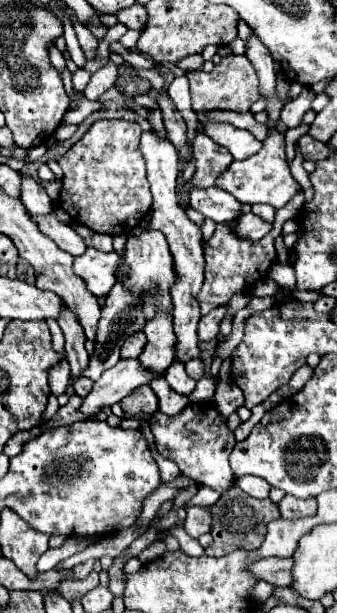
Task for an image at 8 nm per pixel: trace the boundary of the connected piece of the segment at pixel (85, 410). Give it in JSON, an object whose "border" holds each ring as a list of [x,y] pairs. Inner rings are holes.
{"border":[[[119,359],[115,367],[107,369],[99,381],[95,381],[91,393],[83,399],[79,409],[87,419],[93,419],[103,411],[103,407],[119,403],[133,389],[151,383],[151,379],[151,373],[139,367],[137,359]]]}

